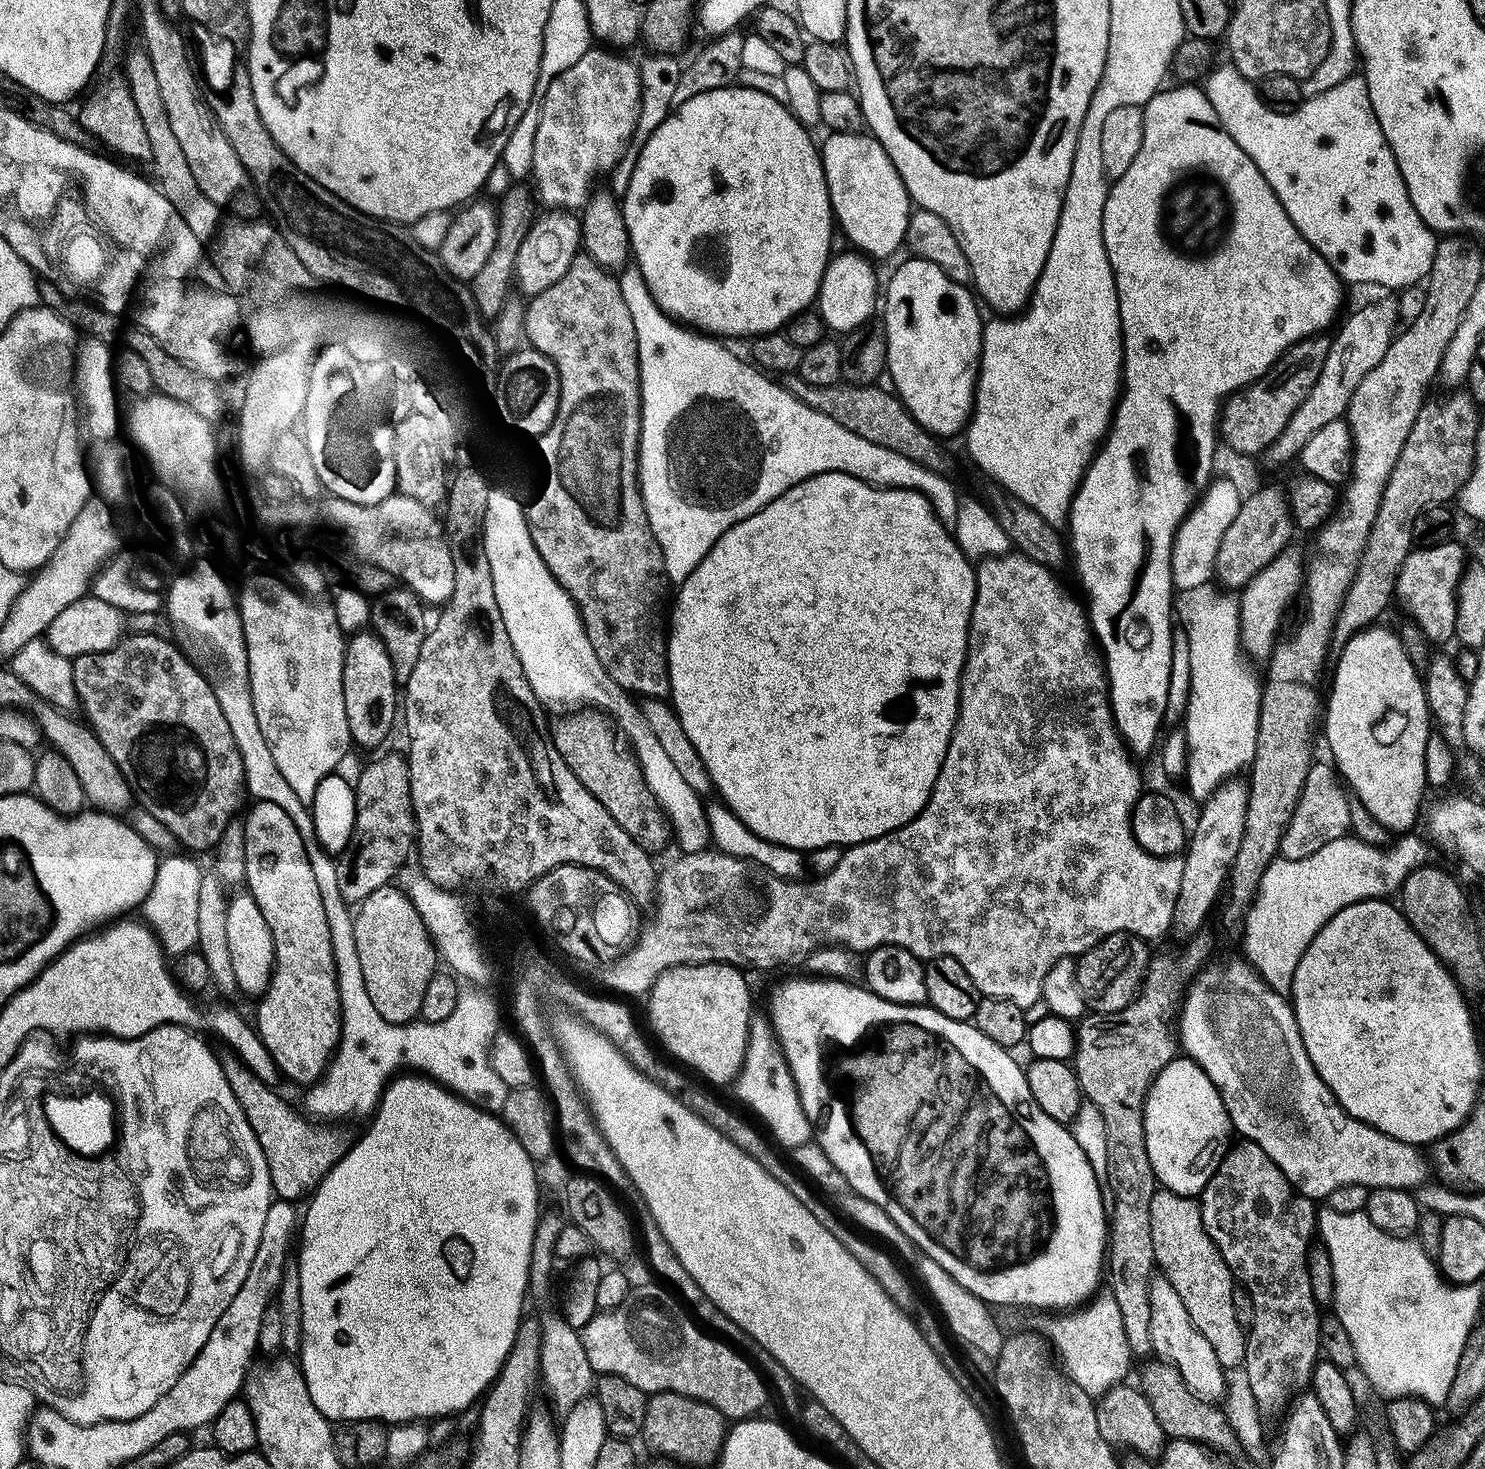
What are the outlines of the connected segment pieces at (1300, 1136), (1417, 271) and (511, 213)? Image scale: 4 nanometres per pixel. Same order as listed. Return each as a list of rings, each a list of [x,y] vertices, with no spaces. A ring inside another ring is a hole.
[[[1247,959],[1228,960],[1221,968],[1208,968],[1205,972],[1200,972],[1196,976],[1196,981],[1192,985],[1187,985],[1188,993],[1184,996],[1184,1005],[1180,1008],[1180,1032],[1178,1028],[1178,1044],[1182,1049],[1183,1055],[1187,1059],[1193,1060],[1199,1068],[1210,1078],[1210,1082],[1214,1082],[1214,1086],[1220,1091],[1222,1102],[1228,1111],[1228,1118],[1232,1121],[1233,1129],[1245,1140],[1252,1140],[1258,1146],[1262,1146],[1262,1150],[1266,1150],[1266,1154],[1270,1154],[1272,1161],[1278,1166],[1278,1170],[1282,1170],[1282,1174],[1286,1174],[1286,1178],[1292,1183],[1293,1188],[1302,1196],[1308,1196],[1313,1202],[1323,1201],[1334,1190],[1338,1190],[1338,1186],[1350,1186],[1351,1184],[1361,1184],[1369,1190],[1373,1188],[1407,1188],[1415,1190],[1425,1183],[1430,1176],[1430,1164],[1419,1147],[1415,1144],[1407,1144],[1404,1141],[1398,1141],[1392,1144],[1394,1137],[1384,1140],[1385,1133],[1376,1136],[1378,1129],[1372,1128],[1368,1124],[1364,1124],[1360,1120],[1348,1120],[1351,1116],[1346,1110],[1338,1105],[1326,1082],[1319,1076],[1315,1070],[1314,1064],[1310,1060],[1310,1055],[1306,1052],[1306,1046],[1302,1042],[1302,1034],[1299,1033],[1298,1022],[1295,1020],[1293,1005],[1281,993],[1275,992],[1264,979],[1256,972],[1256,969],[1248,963]],[[1256,1024],[1272,1024],[1272,1028],[1264,1028],[1264,1032],[1256,1032]]]
[[[1231,62],[1223,63],[1217,63],[1203,81],[1202,87],[1206,98],[1210,102],[1210,106],[1214,106],[1214,114],[1218,114],[1218,122],[1226,130],[1226,134],[1230,134],[1230,138],[1234,138],[1234,142],[1238,142],[1238,146],[1242,146],[1242,150],[1246,150],[1246,154],[1250,154],[1254,166],[1258,166],[1258,170],[1262,170],[1266,182],[1270,182],[1270,190],[1274,190],[1278,202],[1282,202],[1286,214],[1290,214],[1290,222],[1294,222],[1294,226],[1302,234],[1302,238],[1306,238],[1306,242],[1310,242],[1310,246],[1314,246],[1314,250],[1318,250],[1318,254],[1322,254],[1322,258],[1328,260],[1328,265],[1336,271],[1341,281],[1347,282],[1349,285],[1351,285],[1350,283],[1377,284],[1380,288],[1408,288],[1411,284],[1418,283],[1419,280],[1421,283],[1432,269],[1438,236],[1424,225],[1422,218],[1418,218],[1418,210],[1414,210],[1414,206],[1410,202],[1406,182],[1400,171],[1396,169],[1394,154],[1389,150],[1386,138],[1382,134],[1382,126],[1378,126],[1378,118],[1370,106],[1370,94],[1363,75],[1353,74],[1340,82],[1338,86],[1334,86],[1333,89],[1297,103],[1291,110],[1275,112],[1272,109],[1275,107],[1266,103],[1253,81],[1243,76]]]
[[[524,186],[510,187],[504,195],[499,197],[498,202],[500,204],[498,203],[496,218],[497,240],[494,242],[494,248],[490,251],[490,256],[483,264],[482,270],[479,270],[477,276],[470,281],[472,295],[476,299],[477,308],[484,318],[499,317],[501,310],[508,303],[510,299],[508,291],[513,291],[514,288],[518,250],[534,221],[534,212],[532,214],[534,196],[529,189],[527,192]]]

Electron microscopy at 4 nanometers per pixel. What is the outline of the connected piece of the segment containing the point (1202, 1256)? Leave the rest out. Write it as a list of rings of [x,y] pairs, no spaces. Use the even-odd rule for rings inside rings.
[[[1160,1188],[1150,1198],[1150,1238],[1154,1238],[1157,1269],[1174,1286],[1190,1322],[1198,1326],[1198,1334],[1210,1342],[1218,1362],[1226,1370],[1243,1369],[1246,1358],[1245,1325],[1236,1317],[1236,1300],[1232,1297],[1234,1277],[1226,1266],[1218,1246],[1206,1234],[1199,1203],[1193,1197],[1179,1196],[1168,1188]]]

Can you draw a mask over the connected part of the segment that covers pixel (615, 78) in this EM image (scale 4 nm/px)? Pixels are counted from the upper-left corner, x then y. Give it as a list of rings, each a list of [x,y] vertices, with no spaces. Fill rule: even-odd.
[[[606,48],[587,51],[578,62],[558,74],[546,90],[546,102],[542,102],[542,119],[538,122],[538,134],[534,134],[534,158],[531,183],[536,183],[534,196],[548,210],[577,211],[588,203],[591,186],[596,174],[609,173],[619,162],[635,131],[641,108],[641,76],[638,64],[622,58],[619,53]]]

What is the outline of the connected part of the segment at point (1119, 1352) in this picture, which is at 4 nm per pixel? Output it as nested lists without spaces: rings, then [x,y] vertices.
[[[1101,1291],[1083,1306],[1057,1316],[1060,1316],[1057,1320],[1049,1322],[1046,1336],[1055,1355],[1056,1352],[1060,1355],[1068,1379],[1086,1390],[1089,1396],[1099,1398],[1127,1377],[1124,1375],[1134,1363],[1134,1357],[1126,1342],[1126,1330],[1122,1330],[1118,1302],[1114,1302],[1111,1291]]]

